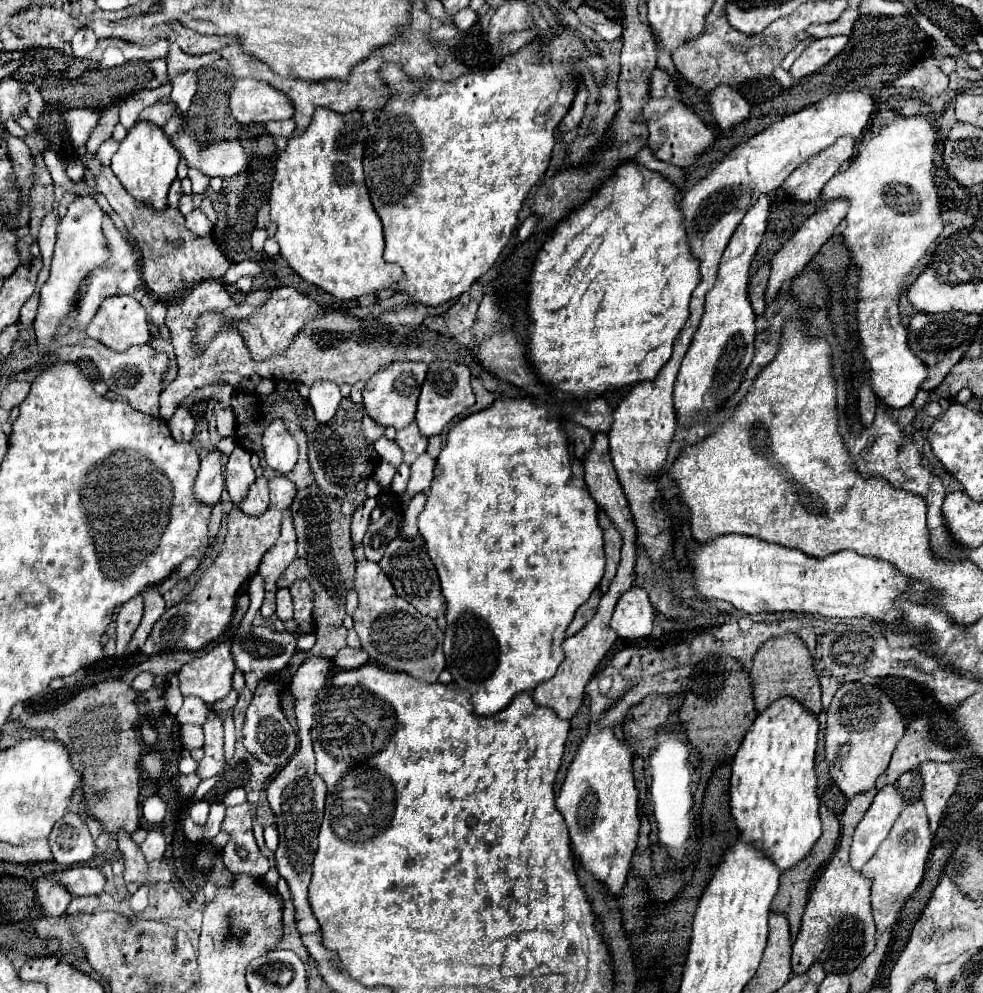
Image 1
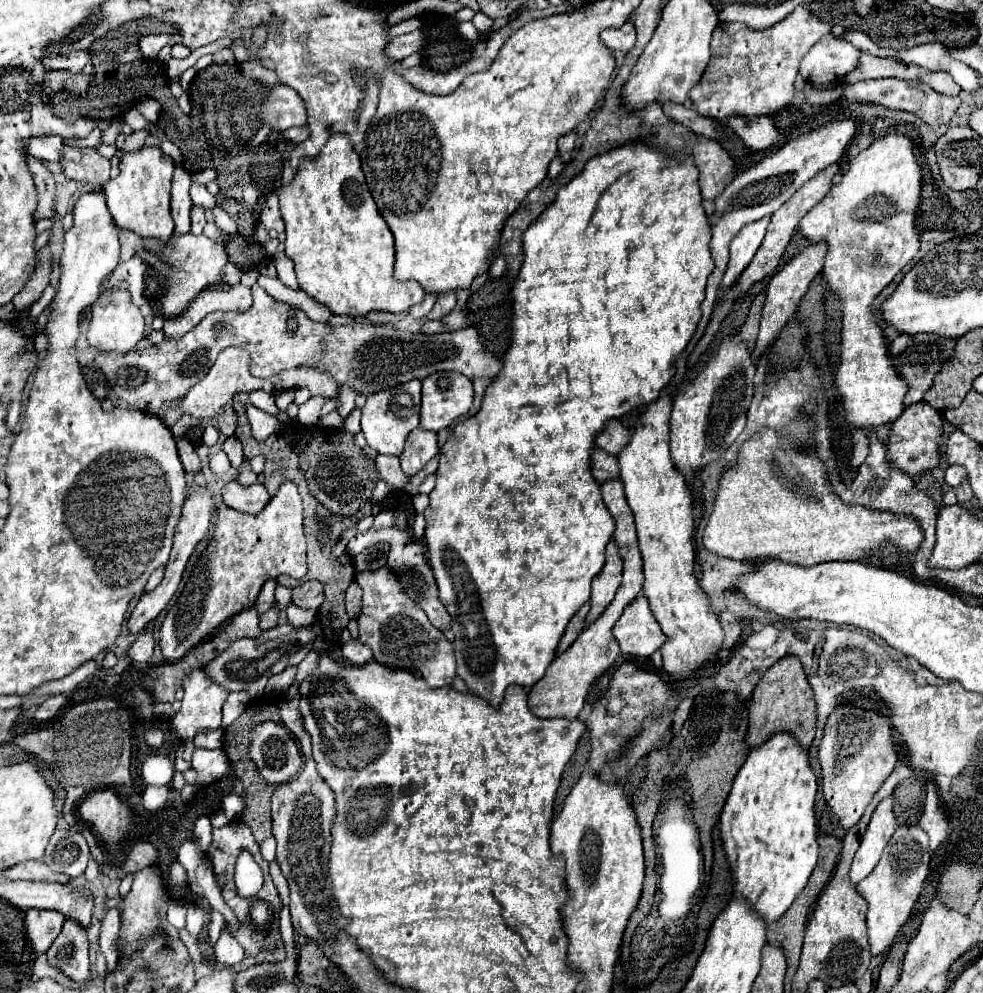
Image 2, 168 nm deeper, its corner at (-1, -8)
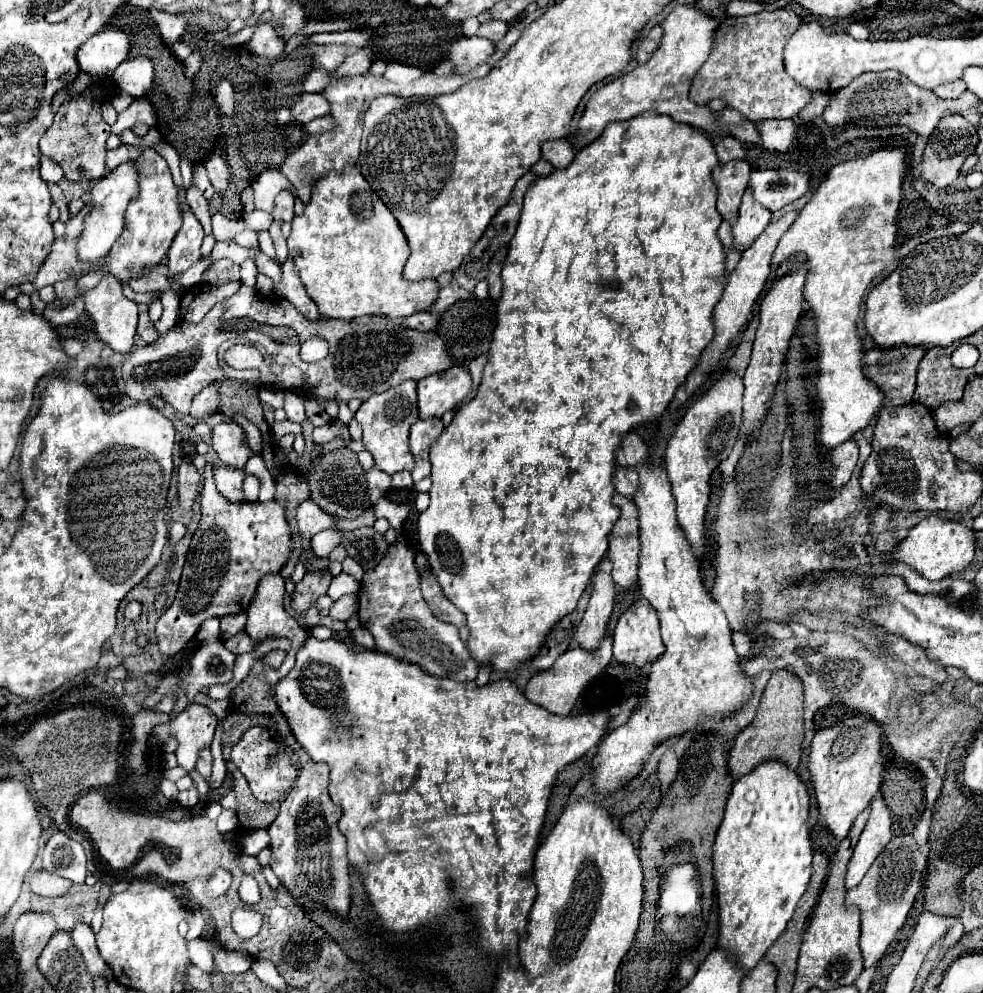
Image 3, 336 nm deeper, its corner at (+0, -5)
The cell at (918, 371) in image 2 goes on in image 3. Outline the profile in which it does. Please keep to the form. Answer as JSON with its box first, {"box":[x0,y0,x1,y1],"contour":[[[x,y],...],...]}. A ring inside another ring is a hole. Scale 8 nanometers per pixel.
{"box":[864,346,924,406],"contour":[[[894,346],[894,348],[872,348],[864,356],[864,374],[880,386],[884,392],[884,406],[904,406],[914,400],[916,372],[924,358],[924,346]]]}

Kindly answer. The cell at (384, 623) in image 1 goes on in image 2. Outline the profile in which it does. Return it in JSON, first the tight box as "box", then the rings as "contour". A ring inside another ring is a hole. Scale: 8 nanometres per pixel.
{"box":[355,565,457,687],"contour":[[[385,565],[375,571],[359,573],[355,581],[363,589],[363,609],[357,619],[359,639],[373,649],[375,659],[393,669],[417,671],[431,687],[451,685],[457,677],[453,643],[447,641],[443,631],[429,623],[425,611],[419,609],[409,595],[405,595],[401,581],[397,581],[397,573]]]}

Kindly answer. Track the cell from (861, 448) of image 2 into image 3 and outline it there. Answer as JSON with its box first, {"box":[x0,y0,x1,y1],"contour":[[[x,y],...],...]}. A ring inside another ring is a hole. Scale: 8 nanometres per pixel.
{"box":[830,438,858,488],"contour":[[[854,438],[836,446],[836,450],[832,450],[834,470],[832,470],[830,486],[834,486],[834,488],[844,486],[850,480],[850,476],[856,468],[856,462],[858,462],[858,444],[856,444]]]}

